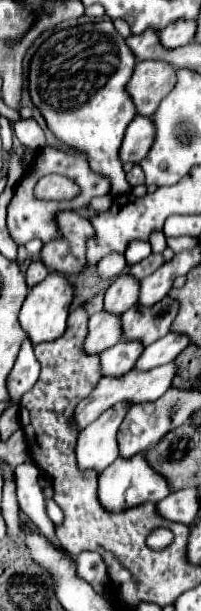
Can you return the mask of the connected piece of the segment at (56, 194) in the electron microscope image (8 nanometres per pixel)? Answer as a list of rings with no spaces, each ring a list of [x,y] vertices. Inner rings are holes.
[[[59,174],[43,176],[35,186],[35,196],[41,200],[69,200],[79,194],[79,186]]]

